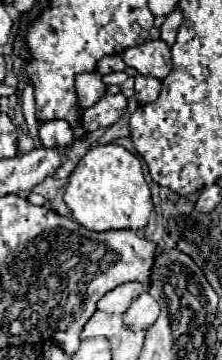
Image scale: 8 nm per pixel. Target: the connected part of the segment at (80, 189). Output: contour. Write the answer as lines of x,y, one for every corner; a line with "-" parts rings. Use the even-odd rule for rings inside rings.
97,144
83,156
69,176
65,202
71,208
73,218
95,232
123,228
141,230
147,226
153,210
151,192
143,178
139,158
119,144

